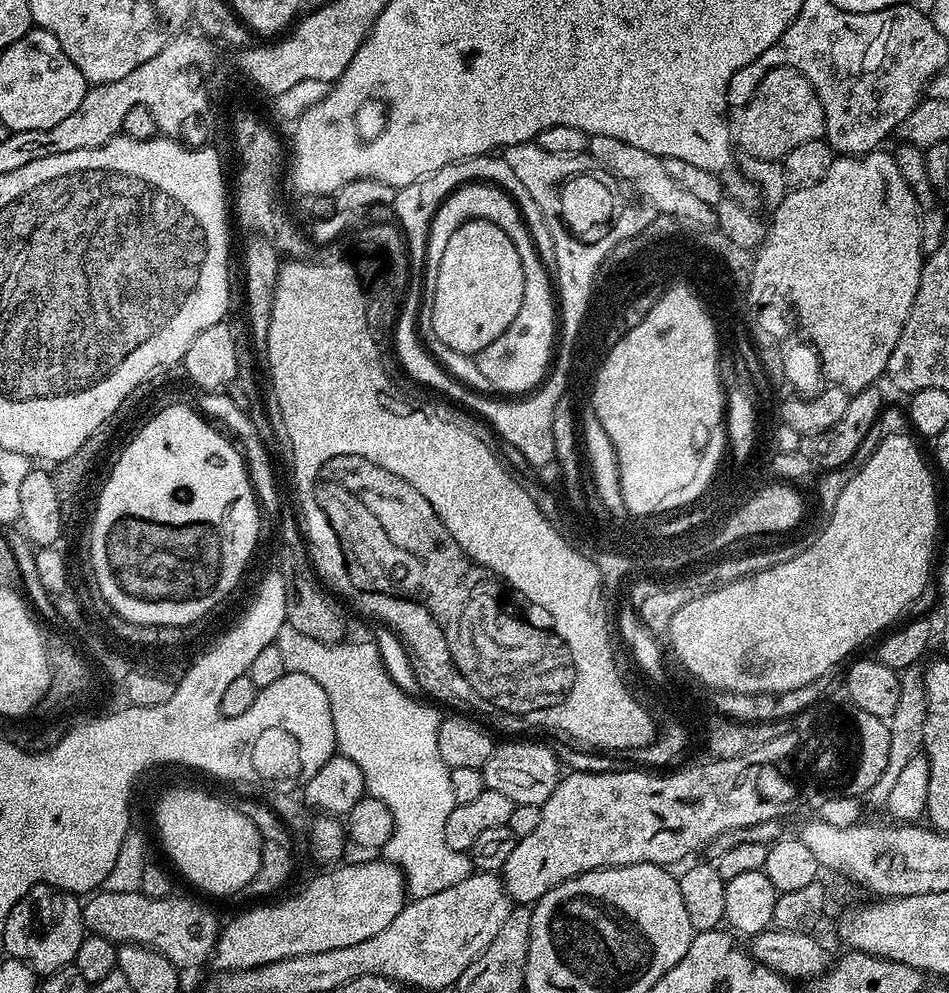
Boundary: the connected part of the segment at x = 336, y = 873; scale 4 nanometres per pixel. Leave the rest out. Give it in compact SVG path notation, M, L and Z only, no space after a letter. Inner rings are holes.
M383 858L368 860L365 864L343 864L324 870L297 896L257 903L260 904L257 908L248 908L238 913L229 924L225 923L216 939L211 967L220 968L216 970L221 973L241 972L295 956L358 946L358 942L366 942L366 938L374 938L374 934L386 930L406 903L403 872Z

